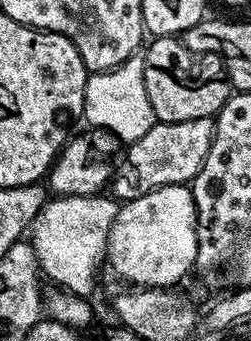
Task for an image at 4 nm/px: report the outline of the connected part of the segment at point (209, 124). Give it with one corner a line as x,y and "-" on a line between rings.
214,118
179,122
155,121
154,126
148,128
144,136
140,136
140,140
125,147
122,162
112,179
113,197
125,204
165,186
193,183
204,164
204,156
208,156
208,148
212,148
213,135

